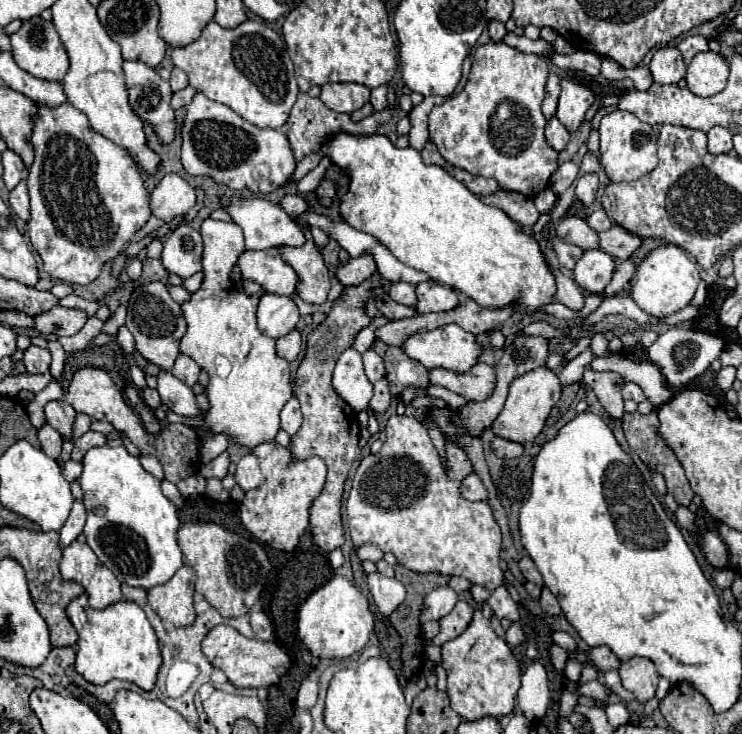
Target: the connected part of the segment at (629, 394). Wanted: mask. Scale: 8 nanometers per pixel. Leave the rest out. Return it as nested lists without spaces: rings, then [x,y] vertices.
[[[625,382],[622,386],[621,394],[624,400],[627,400],[627,398],[631,398],[635,402],[647,400],[647,396],[643,394],[643,390],[633,382]]]

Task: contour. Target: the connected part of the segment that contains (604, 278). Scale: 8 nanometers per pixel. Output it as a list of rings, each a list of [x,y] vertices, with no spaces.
[[[585,250],[573,268],[573,280],[587,292],[603,292],[611,282],[615,258],[603,250]]]

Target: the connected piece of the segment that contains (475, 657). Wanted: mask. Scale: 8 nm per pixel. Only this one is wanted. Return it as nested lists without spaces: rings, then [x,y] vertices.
[[[475,610],[471,624],[461,636],[441,646],[441,666],[447,672],[447,694],[451,700],[451,708],[459,712],[461,718],[501,718],[513,710],[515,694],[521,686],[519,662],[513,656],[509,644],[499,638],[491,628],[491,622],[483,618],[481,610]]]

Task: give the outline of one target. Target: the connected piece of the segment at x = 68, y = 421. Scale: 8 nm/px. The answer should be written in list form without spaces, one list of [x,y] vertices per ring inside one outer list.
[[[51,400],[44,407],[49,426],[53,426],[63,438],[71,438],[71,426],[75,420],[75,410],[63,400]]]

